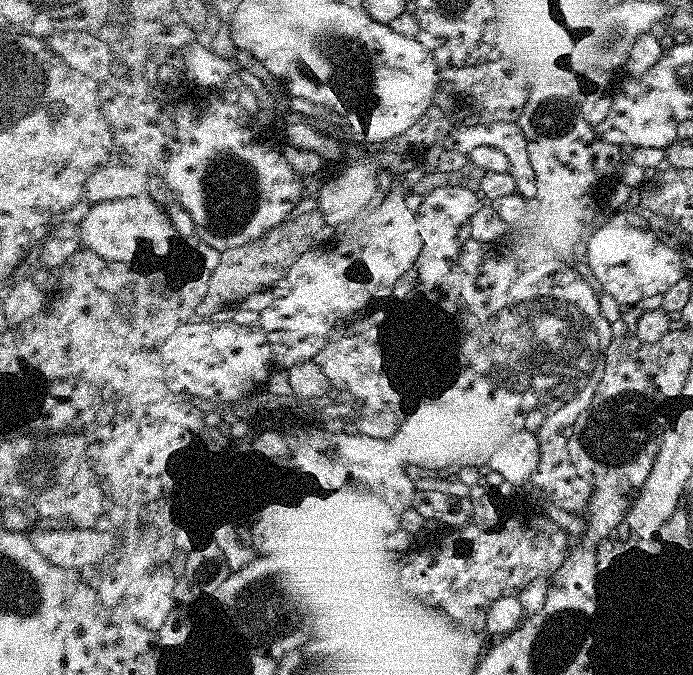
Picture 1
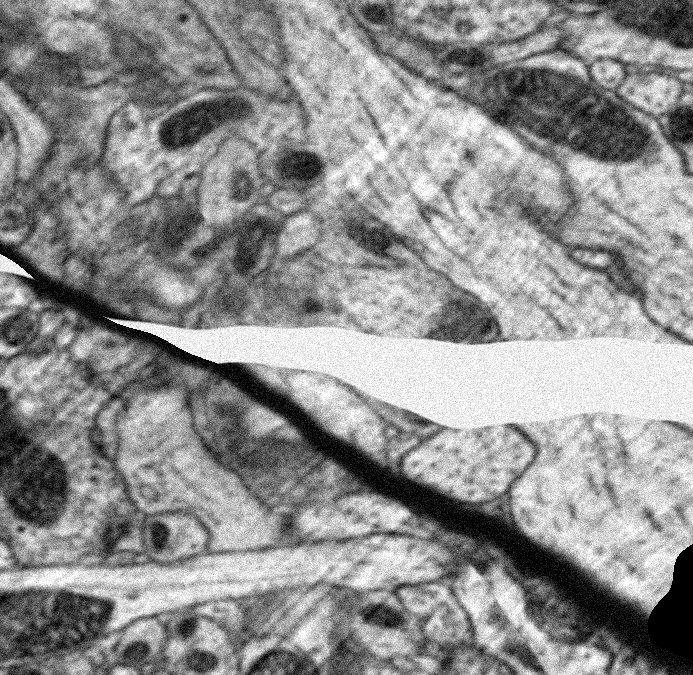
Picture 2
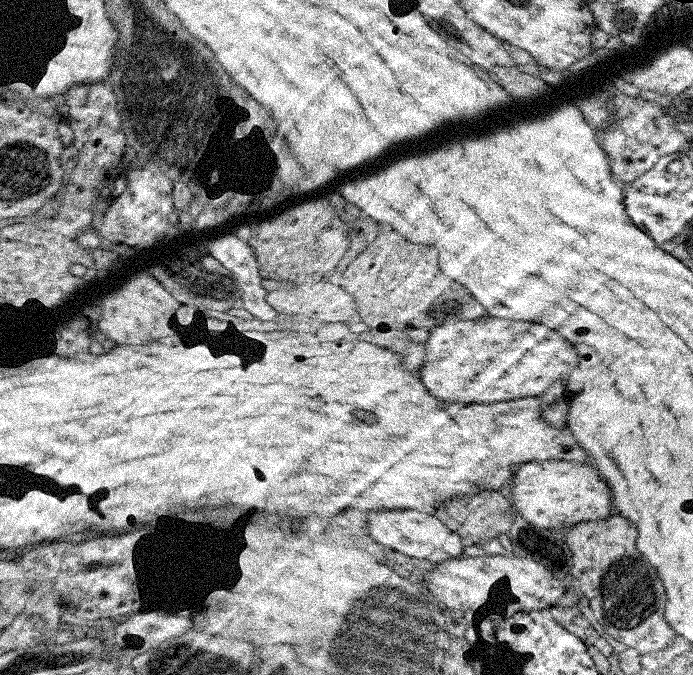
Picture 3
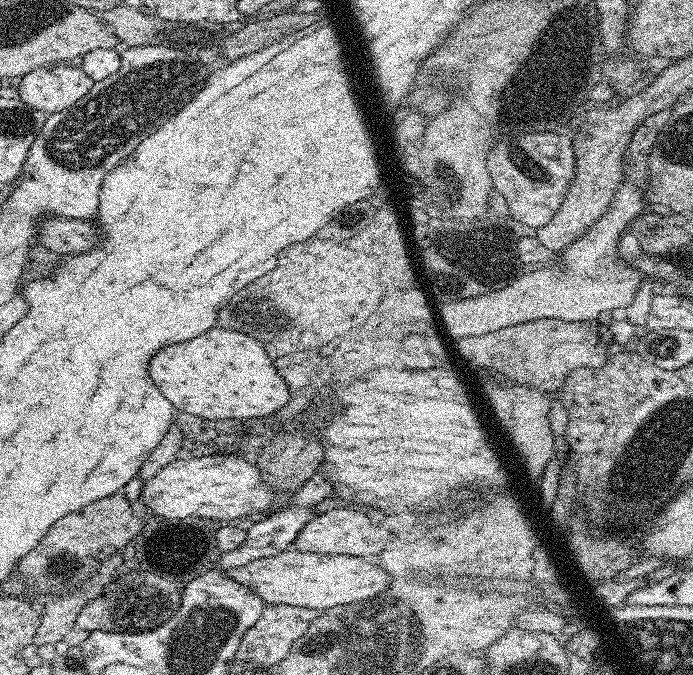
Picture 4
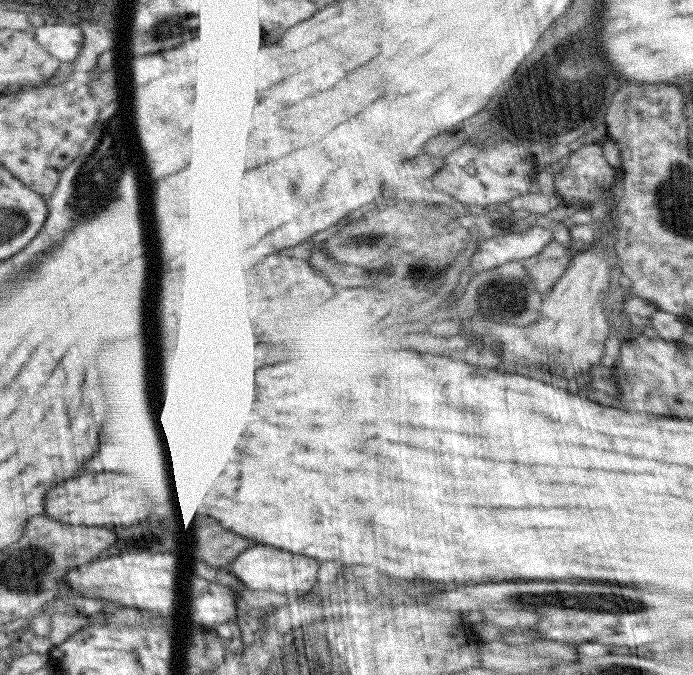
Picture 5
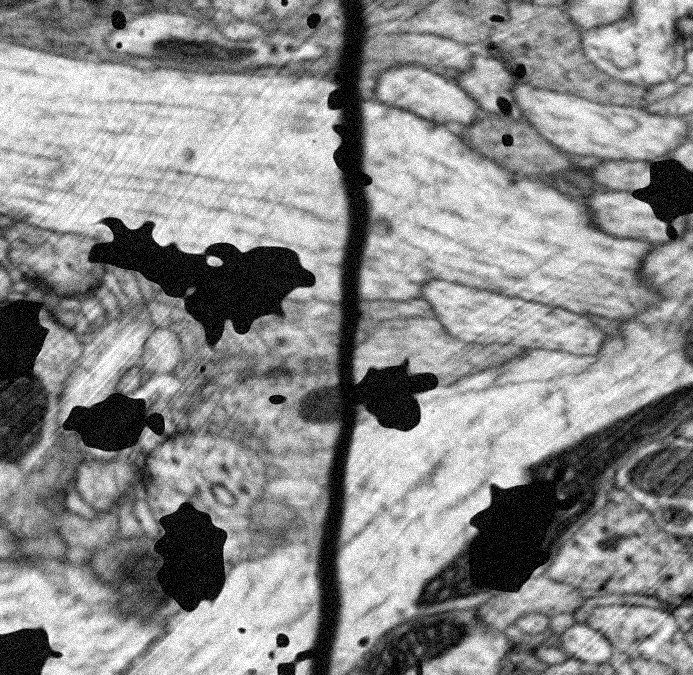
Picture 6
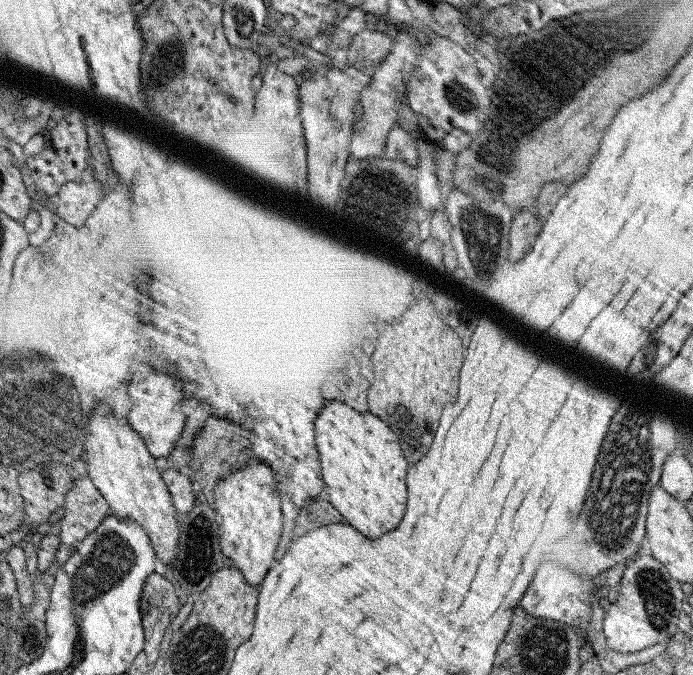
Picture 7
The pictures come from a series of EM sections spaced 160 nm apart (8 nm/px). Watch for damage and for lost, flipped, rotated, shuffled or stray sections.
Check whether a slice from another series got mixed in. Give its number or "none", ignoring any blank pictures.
1

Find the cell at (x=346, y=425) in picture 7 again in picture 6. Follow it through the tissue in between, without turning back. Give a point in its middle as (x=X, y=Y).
(x=479, y=315)

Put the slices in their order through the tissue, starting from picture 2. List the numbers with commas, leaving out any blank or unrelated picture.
2, 4, 7, 3, 5, 6

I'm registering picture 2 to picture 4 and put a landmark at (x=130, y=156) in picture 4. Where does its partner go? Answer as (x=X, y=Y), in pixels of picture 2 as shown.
(x=580, y=162)

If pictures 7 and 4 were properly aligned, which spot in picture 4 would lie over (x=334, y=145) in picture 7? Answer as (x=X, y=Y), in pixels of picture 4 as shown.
(x=541, y=293)

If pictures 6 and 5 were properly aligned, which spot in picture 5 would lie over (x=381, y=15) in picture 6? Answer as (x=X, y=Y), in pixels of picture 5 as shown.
(x=307, y=647)

